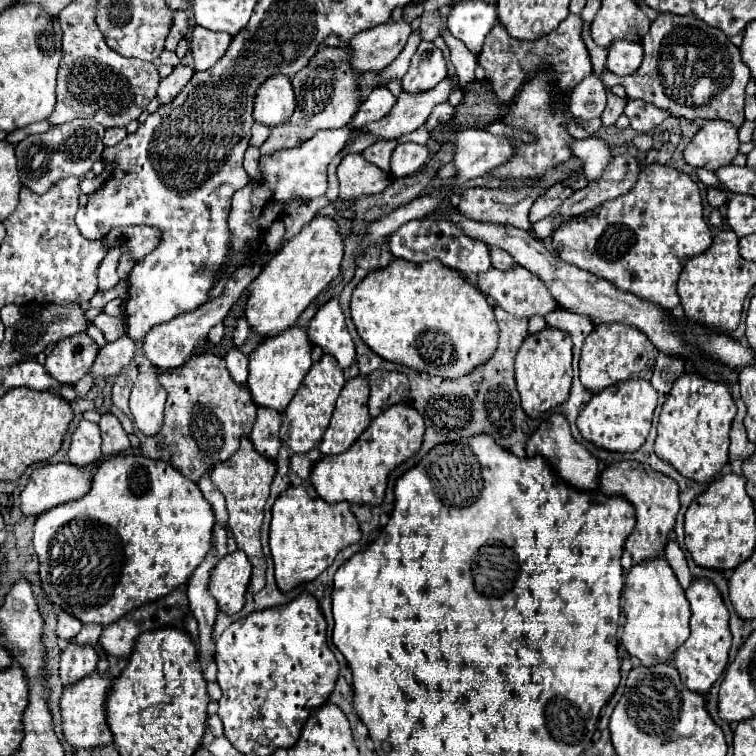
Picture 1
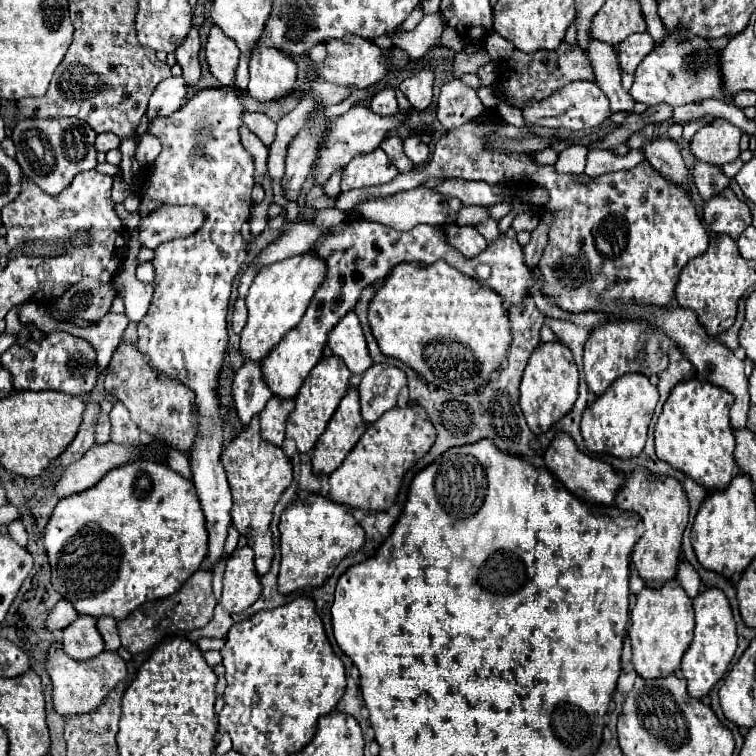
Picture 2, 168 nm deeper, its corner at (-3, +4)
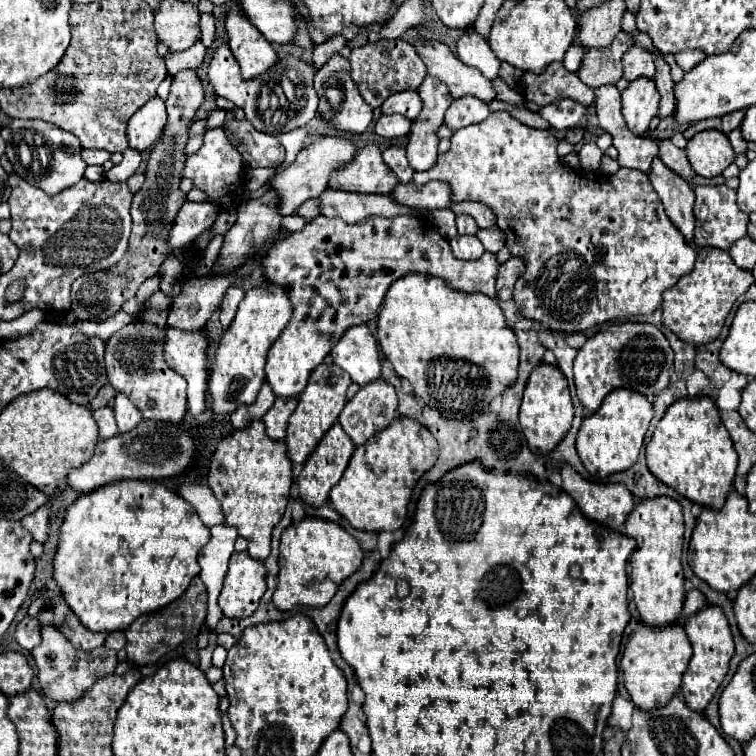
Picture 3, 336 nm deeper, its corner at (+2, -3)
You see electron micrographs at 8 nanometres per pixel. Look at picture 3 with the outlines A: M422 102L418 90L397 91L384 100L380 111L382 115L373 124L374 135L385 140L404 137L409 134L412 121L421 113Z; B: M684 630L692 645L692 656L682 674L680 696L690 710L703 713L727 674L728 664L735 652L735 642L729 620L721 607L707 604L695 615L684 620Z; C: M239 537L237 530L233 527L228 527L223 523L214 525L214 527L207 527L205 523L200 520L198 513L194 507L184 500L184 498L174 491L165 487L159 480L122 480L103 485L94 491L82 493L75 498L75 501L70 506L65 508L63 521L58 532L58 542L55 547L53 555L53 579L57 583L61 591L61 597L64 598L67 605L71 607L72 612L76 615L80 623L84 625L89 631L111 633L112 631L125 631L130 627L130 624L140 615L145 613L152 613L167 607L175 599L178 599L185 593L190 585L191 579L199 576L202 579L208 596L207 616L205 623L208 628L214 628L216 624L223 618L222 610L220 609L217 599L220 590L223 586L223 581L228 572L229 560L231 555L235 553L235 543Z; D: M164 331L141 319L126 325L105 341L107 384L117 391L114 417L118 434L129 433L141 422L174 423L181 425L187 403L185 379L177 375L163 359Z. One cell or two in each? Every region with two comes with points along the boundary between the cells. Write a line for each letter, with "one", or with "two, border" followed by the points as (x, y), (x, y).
A: two, border (382, 114), (398, 113), (406, 116), (411, 121)
B: one
C: two, border (210, 528), (210, 536), (197, 555), (197, 562), (200, 567), (199, 575)
D: two, border (117, 393), (121, 392), (131, 402), (139, 411), (143, 421)

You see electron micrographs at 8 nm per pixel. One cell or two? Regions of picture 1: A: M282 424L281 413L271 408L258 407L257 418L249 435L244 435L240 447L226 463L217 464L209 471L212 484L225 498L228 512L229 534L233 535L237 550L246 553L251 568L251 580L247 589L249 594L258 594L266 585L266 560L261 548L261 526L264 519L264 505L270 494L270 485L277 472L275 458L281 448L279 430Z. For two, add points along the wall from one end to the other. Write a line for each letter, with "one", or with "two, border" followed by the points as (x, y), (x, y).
A: two, border (247, 435), (246, 437), (251, 445), (261, 455), (274, 460)

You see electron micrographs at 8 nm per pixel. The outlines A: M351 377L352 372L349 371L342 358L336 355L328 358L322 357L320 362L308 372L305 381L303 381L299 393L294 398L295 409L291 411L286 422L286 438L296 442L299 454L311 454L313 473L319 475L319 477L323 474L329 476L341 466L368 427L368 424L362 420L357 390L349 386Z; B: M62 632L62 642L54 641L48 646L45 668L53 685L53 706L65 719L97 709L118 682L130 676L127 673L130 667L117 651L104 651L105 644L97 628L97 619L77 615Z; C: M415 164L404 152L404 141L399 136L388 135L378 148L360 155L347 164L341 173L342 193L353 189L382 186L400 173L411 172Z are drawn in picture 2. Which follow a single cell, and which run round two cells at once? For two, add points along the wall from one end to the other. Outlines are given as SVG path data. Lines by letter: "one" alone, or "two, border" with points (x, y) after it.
A: two, border (350, 387), (328, 420), (325, 430), (316, 440), (311, 453)
B: two, border (62, 642), (63, 650), (70, 657), (78, 660), (88, 659), (104, 651)
C: two, border (380, 146), (388, 159), (400, 172)

